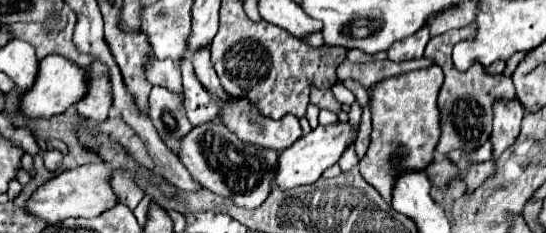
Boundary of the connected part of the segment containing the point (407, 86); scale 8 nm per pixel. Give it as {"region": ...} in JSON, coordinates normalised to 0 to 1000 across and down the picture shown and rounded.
{"region":[[[789,279],[775,305],[705,339],[679,382],[683,571],[668,674],[658,691],[658,734],[712,880],[720,845],[720,768],[727,768],[727,751],[742,734],[778,734],[778,717],[793,700],[793,648],[808,579],[800,476],[800,399],[808,365],[811,305],[804,279]]]}

